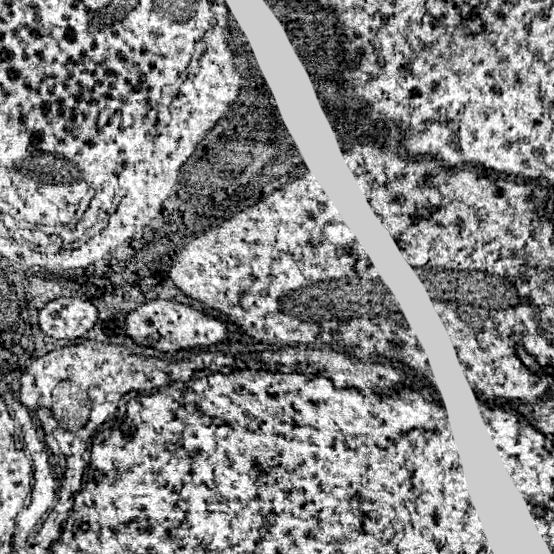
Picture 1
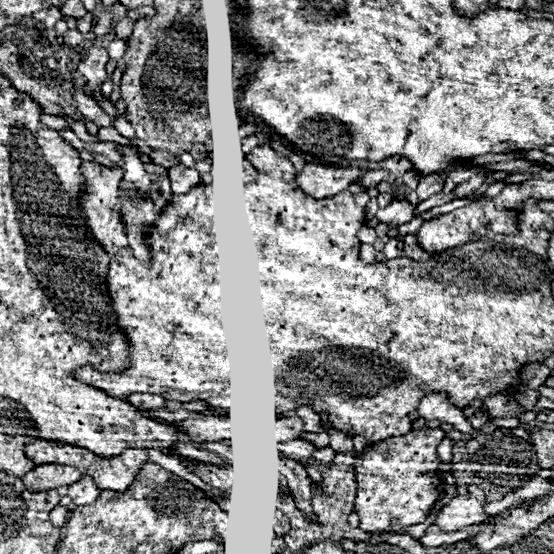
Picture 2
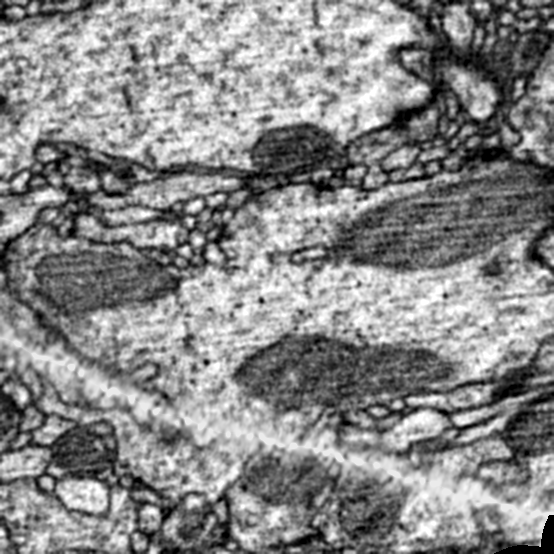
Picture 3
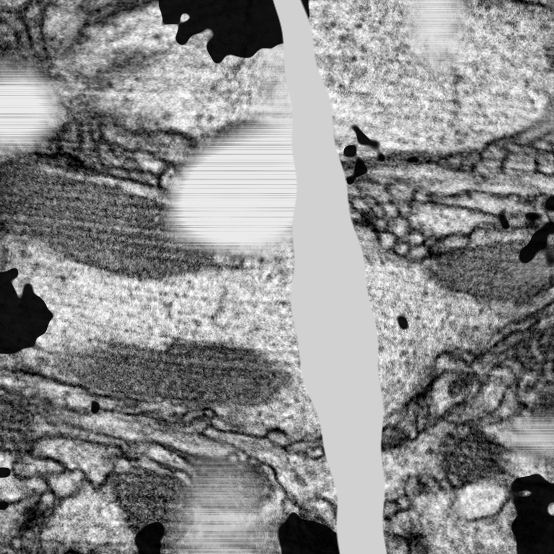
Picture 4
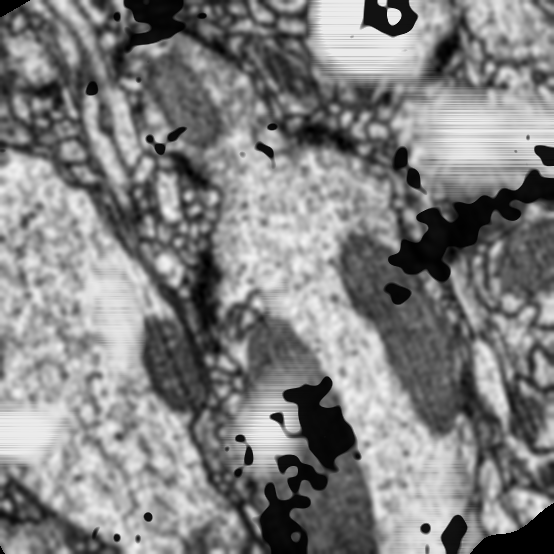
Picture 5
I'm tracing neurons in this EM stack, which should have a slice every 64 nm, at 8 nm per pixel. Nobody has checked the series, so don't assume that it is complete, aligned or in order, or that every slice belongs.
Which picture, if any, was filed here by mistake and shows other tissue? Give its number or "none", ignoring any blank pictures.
1

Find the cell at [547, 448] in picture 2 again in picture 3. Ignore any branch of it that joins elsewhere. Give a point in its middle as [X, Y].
[53, 428]

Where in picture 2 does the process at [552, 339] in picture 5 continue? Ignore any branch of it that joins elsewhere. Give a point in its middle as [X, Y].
[84, 493]

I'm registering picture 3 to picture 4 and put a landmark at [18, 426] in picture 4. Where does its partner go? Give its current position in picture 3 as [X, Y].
[528, 426]

